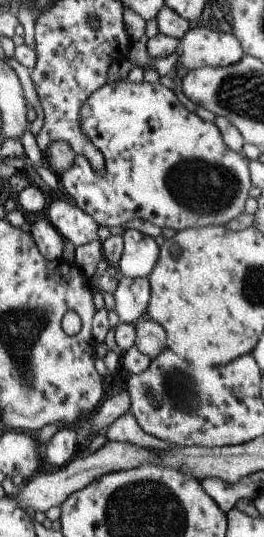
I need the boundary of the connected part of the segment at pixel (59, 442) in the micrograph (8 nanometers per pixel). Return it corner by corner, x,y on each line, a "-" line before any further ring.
66,425
59,428
45,444
43,460
60,468
78,453
76,432

